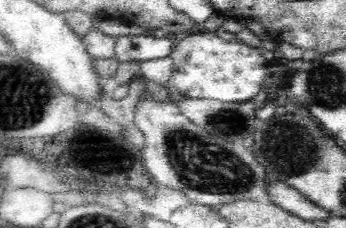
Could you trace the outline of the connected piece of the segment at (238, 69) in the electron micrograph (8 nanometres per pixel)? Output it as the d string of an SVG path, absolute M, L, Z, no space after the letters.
M207 30L180 40L170 56L173 75L169 78L168 85L175 87L181 95L237 103L249 101L261 91L269 57L260 48L237 40L226 41L215 32Z

